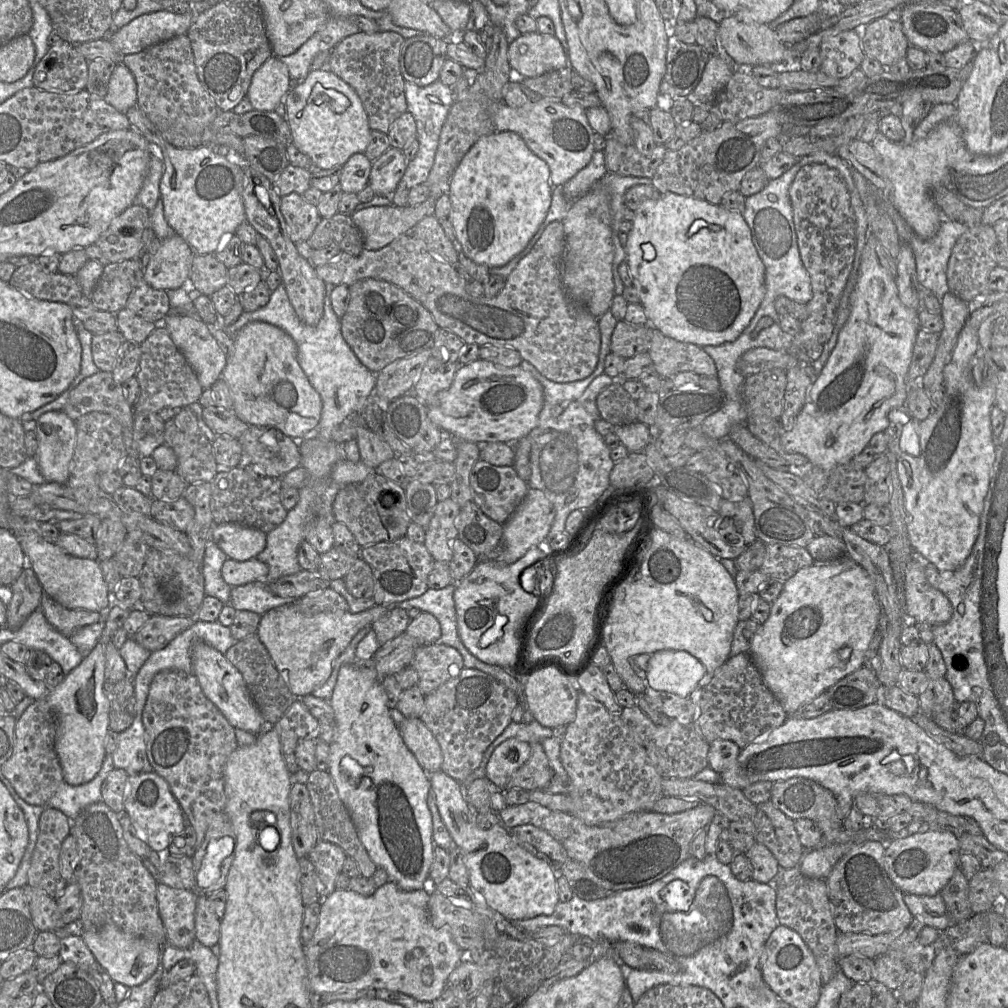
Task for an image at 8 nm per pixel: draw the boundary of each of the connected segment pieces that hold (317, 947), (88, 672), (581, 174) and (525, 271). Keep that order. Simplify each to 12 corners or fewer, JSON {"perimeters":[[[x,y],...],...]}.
{"perimeters":[[[429,886],[322,899],[311,993],[436,1000],[463,950]],[[114,605],[96,647],[46,697],[64,782],[106,756],[105,652],[131,609]],[[604,150],[563,186],[574,200],[608,173]],[[562,221],[492,298],[405,233],[315,267],[403,289],[467,344],[557,383],[595,370],[598,318],[562,282]]]}

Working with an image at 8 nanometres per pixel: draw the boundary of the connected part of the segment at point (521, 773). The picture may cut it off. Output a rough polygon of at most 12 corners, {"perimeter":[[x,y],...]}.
{"perimeter":[[539,742],[504,790],[544,790],[554,771]]}

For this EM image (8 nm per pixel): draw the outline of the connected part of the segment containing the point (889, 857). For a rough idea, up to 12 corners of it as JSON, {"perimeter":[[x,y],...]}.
{"perimeter":[[928,829],[885,845],[903,892],[938,894],[959,867],[953,833]]}

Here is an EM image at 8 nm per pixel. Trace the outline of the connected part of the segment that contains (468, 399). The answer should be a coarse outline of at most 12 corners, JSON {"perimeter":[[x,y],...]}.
{"perimeter":[[459,365],[427,415],[446,435],[516,444],[541,384],[522,367]]}

